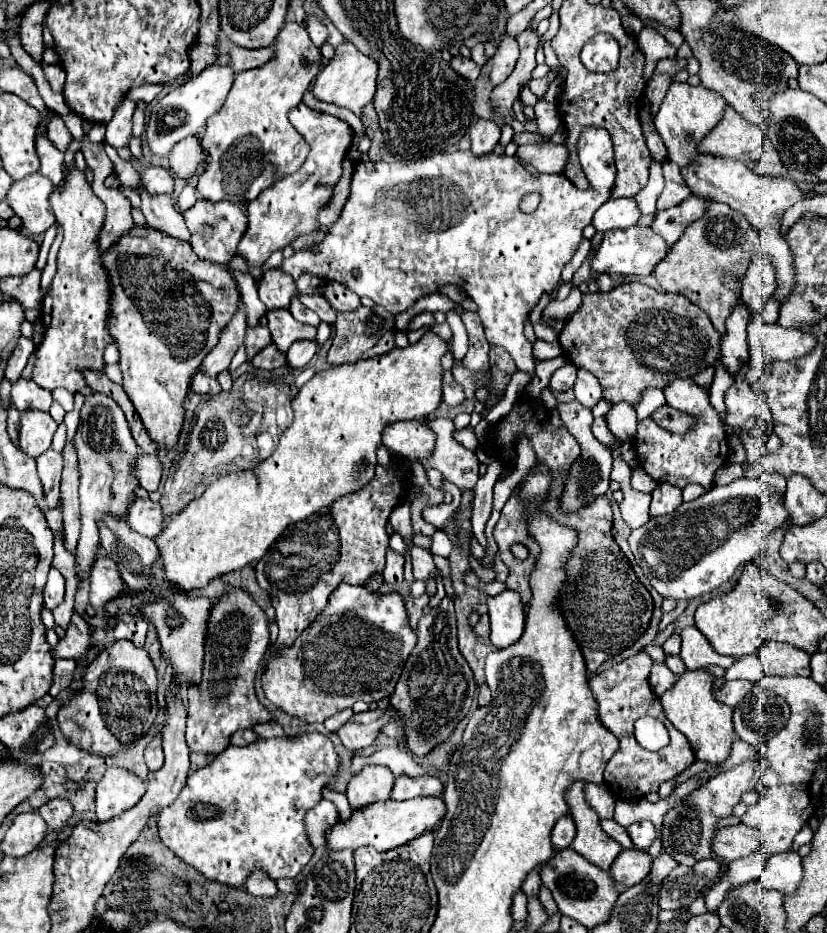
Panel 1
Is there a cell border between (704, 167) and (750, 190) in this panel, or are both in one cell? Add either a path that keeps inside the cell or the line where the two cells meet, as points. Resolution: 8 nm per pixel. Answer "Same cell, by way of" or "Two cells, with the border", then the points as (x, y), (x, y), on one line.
Same cell, by way of (726, 185)

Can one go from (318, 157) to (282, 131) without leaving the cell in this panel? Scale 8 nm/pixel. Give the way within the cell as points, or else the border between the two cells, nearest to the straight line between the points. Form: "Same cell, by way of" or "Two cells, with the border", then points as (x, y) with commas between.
Two cells, with the border (267, 188), (281, 178), (297, 173), (308, 156), (309, 145), (289, 120), (289, 112), (300, 105), (300, 103), (303, 103)

